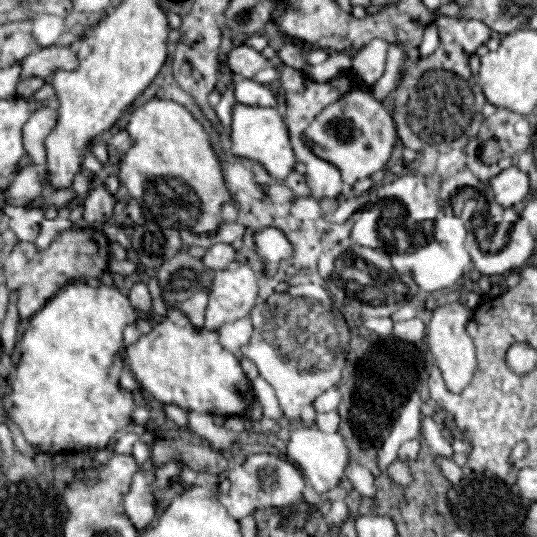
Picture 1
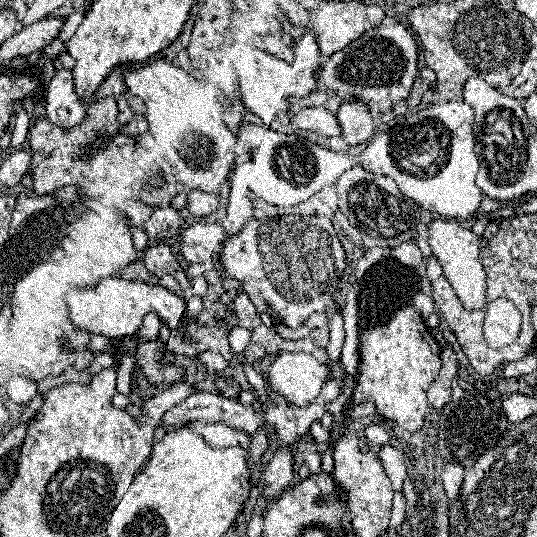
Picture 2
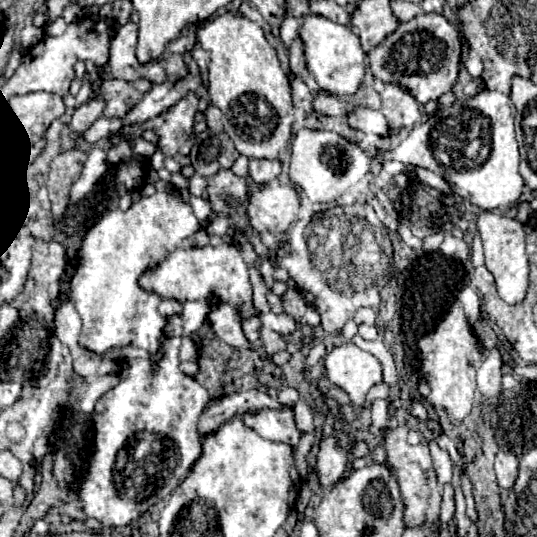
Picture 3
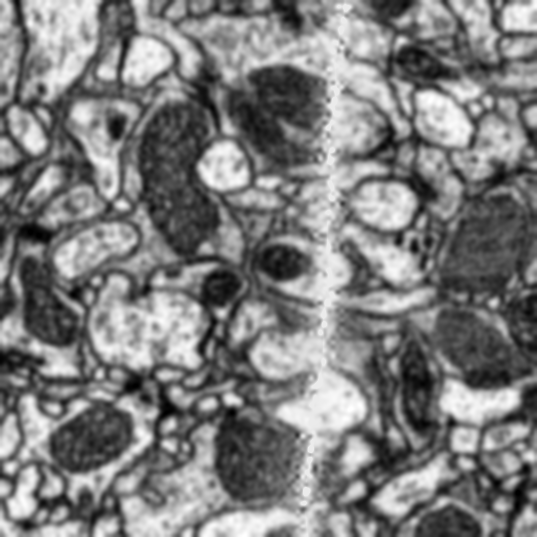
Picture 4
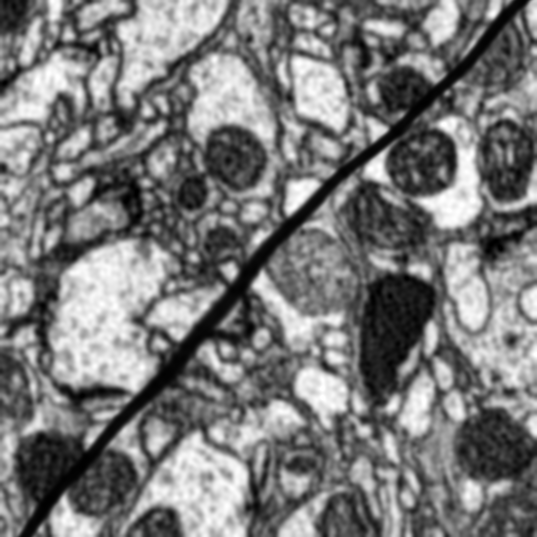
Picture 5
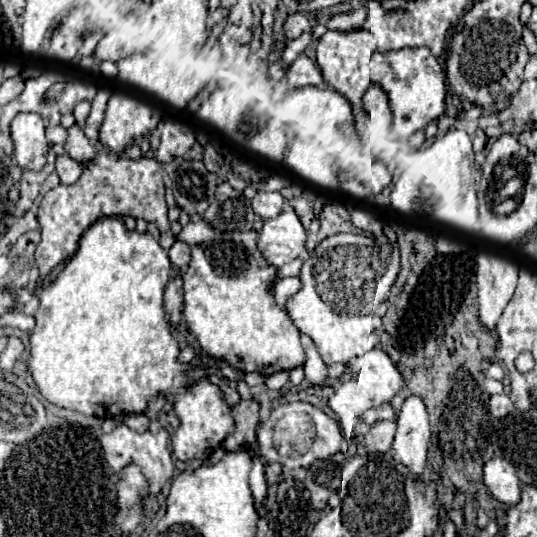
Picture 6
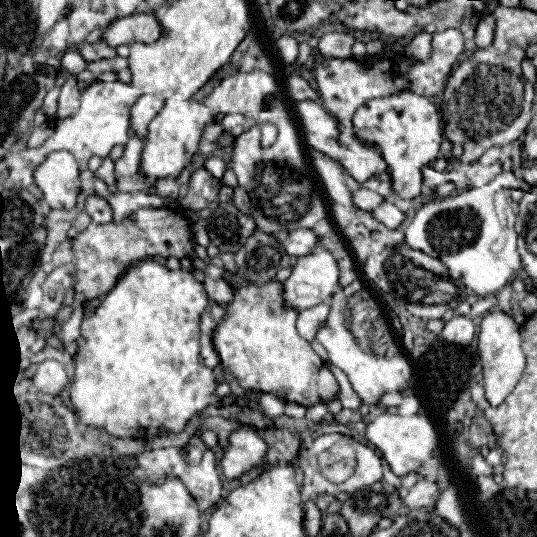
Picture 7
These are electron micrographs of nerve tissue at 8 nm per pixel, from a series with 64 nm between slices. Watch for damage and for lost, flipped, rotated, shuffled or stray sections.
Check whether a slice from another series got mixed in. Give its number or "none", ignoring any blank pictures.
4

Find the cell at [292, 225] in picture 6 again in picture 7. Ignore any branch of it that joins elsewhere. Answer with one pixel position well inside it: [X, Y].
[313, 279]

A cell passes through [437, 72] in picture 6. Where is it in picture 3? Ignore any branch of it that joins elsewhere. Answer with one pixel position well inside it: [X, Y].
[423, 57]

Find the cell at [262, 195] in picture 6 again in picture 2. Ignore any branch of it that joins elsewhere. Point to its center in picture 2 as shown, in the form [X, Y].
[200, 203]

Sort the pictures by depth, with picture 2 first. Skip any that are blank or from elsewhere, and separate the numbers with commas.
2, 3, 5, 1, 7, 6

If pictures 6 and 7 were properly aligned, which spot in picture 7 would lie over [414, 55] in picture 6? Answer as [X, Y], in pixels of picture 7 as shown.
[412, 104]

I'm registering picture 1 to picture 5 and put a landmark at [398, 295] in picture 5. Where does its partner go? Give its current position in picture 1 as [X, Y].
[384, 353]

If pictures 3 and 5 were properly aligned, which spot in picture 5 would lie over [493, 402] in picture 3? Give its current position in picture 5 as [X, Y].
[454, 425]

